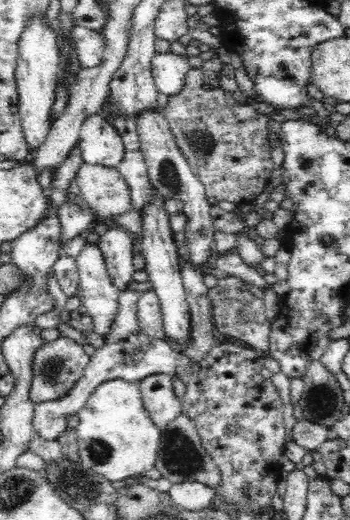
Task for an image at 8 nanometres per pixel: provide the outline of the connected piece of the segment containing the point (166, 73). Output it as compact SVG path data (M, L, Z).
M171 51L155 53L151 59L151 73L157 91L167 96L176 95L183 89L190 69L192 67L188 64L188 58Z

